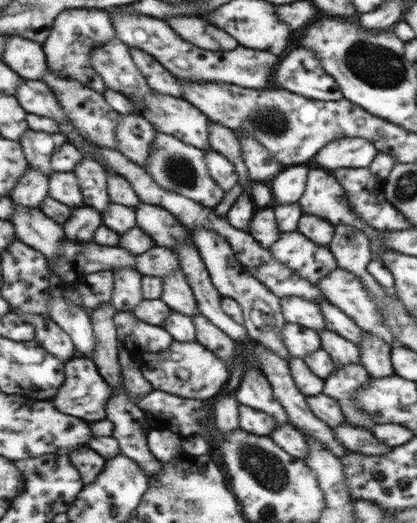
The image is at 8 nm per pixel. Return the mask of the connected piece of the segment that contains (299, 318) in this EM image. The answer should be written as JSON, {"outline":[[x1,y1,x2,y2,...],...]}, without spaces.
{"outline":[[289,296,280,298,280,305,285,322,317,331,327,330,325,318,316,303,302,297]]}

